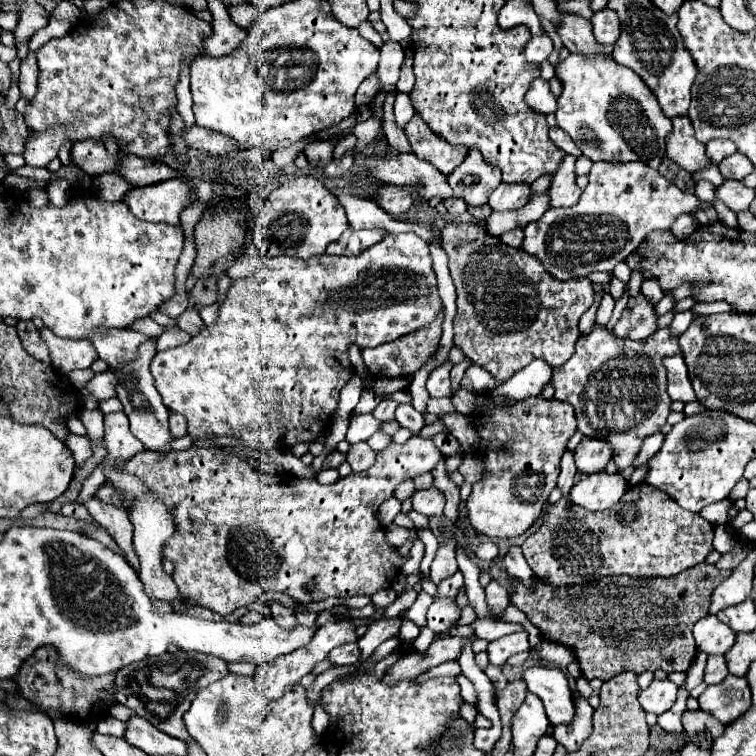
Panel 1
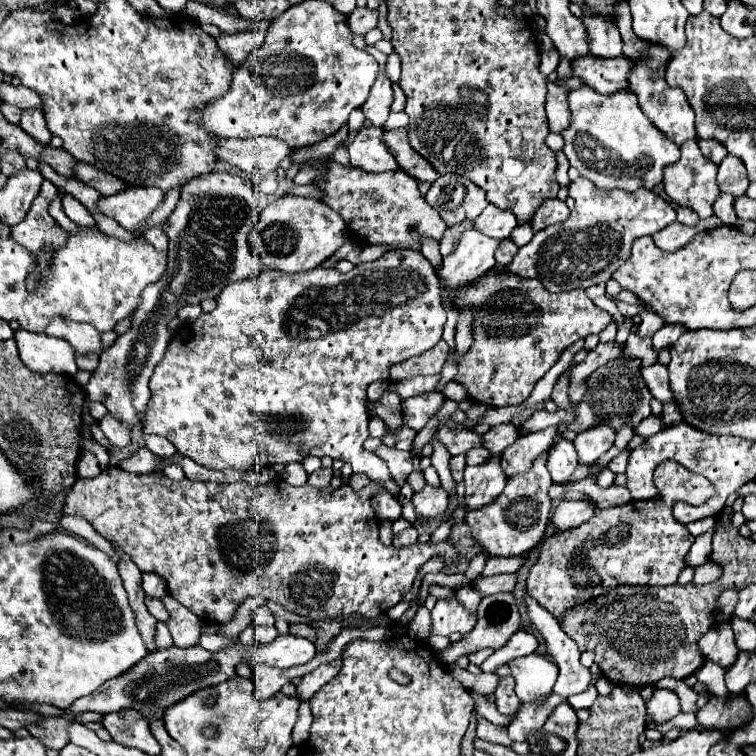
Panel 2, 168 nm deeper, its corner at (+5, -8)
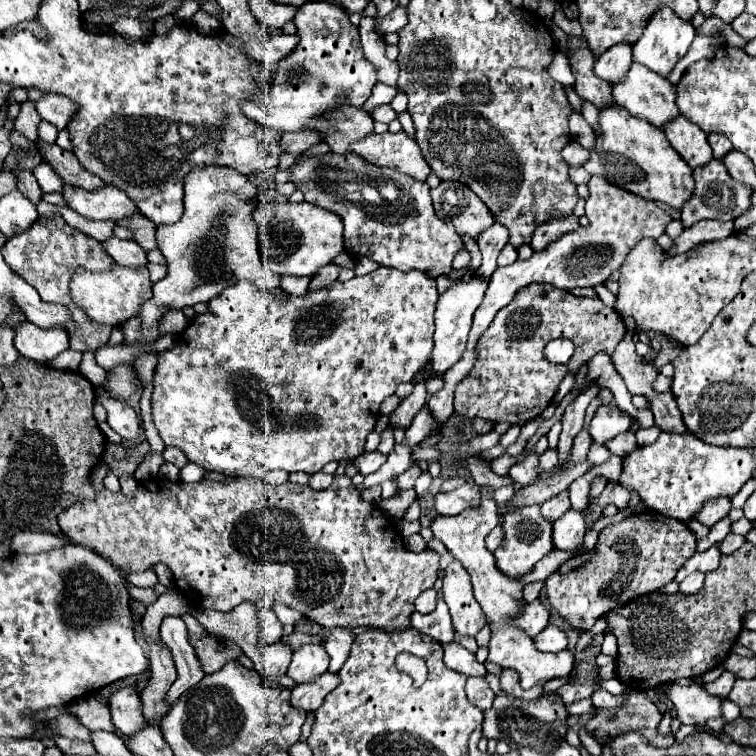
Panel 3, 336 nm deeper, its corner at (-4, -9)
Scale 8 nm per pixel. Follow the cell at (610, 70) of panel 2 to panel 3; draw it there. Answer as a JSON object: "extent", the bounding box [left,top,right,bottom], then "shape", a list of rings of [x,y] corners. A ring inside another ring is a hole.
{"extent":[612,64,678,130],"shape":[[[632,64],[630,72],[626,74],[626,80],[622,84],[616,84],[612,90],[614,102],[622,108],[626,108],[632,116],[648,120],[654,128],[662,130],[664,124],[668,124],[672,118],[678,116],[676,106],[676,86],[670,84],[666,78],[658,76],[656,72],[650,72],[648,68],[642,68],[640,64]]]}

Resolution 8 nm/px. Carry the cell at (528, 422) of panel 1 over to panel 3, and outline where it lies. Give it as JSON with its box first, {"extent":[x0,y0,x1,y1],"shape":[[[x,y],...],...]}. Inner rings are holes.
{"extent":[494,506,552,580],"shape":[[[540,506],[522,508],[522,510],[518,510],[518,512],[506,514],[504,520],[502,520],[502,526],[504,526],[504,540],[502,540],[502,544],[498,546],[498,550],[494,552],[494,556],[496,556],[496,566],[498,566],[498,570],[500,570],[502,574],[506,574],[508,578],[512,578],[512,580],[518,580],[518,578],[522,578],[524,574],[528,574],[528,572],[534,568],[534,564],[536,564],[538,560],[542,560],[542,558],[552,550],[552,540],[550,540],[552,524],[546,524],[546,520],[542,520],[538,508],[540,508]]]}

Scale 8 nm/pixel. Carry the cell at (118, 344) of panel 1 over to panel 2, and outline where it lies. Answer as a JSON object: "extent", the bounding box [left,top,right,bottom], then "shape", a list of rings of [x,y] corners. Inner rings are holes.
{"extent":[45,319,103,355],"shape":[[[53,319],[53,323],[49,323],[45,333],[69,341],[79,355],[91,355],[91,353],[99,355],[103,351],[101,333],[89,323],[83,325],[83,323],[69,323],[65,319]]]}

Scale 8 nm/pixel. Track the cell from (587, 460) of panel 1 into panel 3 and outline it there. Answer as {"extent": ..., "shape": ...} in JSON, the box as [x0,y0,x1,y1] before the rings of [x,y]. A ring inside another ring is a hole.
{"extent":[590,404,632,444],"shape":[[[614,404],[610,406],[600,406],[590,422],[590,434],[594,438],[594,442],[604,444],[608,440],[612,440],[614,436],[618,436],[620,432],[630,430],[632,426],[632,418],[618,410]]]}

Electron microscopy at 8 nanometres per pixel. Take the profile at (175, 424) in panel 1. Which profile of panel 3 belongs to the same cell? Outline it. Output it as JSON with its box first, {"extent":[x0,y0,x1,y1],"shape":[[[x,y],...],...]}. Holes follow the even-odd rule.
{"extent":[162,446,188,468],"shape":[[[166,446],[162,456],[164,456],[164,460],[166,460],[166,462],[174,464],[176,468],[182,468],[182,466],[186,466],[186,464],[188,464],[188,458],[184,456],[184,452],[182,452],[182,450],[178,450],[178,448],[174,448],[174,446]]]}

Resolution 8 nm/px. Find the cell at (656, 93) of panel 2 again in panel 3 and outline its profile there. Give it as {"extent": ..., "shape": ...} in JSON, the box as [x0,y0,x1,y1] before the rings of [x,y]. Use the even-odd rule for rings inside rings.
{"extent":[664,114,712,168],"shape":[[[682,114],[666,124],[664,134],[690,168],[706,166],[712,160],[712,148],[706,134],[696,124],[690,124],[690,120],[686,120]]]}

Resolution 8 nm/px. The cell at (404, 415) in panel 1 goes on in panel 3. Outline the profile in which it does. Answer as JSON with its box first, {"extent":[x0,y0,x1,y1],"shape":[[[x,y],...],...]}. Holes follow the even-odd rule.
{"extent":[466,455,514,488],"shape":[[[475,455],[467,460],[466,467],[471,473],[474,483],[478,486],[492,486],[492,488],[502,488],[502,486],[510,486],[510,484],[514,484],[514,482],[512,482],[508,476],[500,478],[500,476],[496,475],[492,471],[490,464],[480,460]]]}

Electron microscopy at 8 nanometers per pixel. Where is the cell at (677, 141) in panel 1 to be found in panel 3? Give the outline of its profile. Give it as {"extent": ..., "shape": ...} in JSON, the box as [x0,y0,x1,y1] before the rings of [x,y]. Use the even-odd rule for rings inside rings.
{"extent":[682,160,752,228],"shape":[[[712,160],[706,164],[706,168],[696,168],[694,170],[694,180],[696,180],[696,190],[692,200],[688,200],[686,208],[682,208],[682,226],[690,228],[700,220],[736,220],[740,214],[744,214],[752,202],[752,188],[734,180],[726,166],[720,160]]]}

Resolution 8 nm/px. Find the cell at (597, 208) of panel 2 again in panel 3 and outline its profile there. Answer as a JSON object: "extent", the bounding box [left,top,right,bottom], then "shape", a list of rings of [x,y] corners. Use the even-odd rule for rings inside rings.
{"extent":[426,176,672,436],"shape":[[[592,176],[592,180],[588,182],[588,188],[590,188],[590,198],[586,200],[586,216],[590,220],[588,228],[578,228],[576,232],[562,236],[560,240],[550,244],[544,252],[532,254],[530,260],[522,260],[522,262],[516,260],[510,266],[496,268],[496,272],[488,284],[488,290],[484,294],[484,300],[474,314],[474,324],[470,330],[468,346],[466,346],[466,352],[462,354],[464,358],[456,364],[456,368],[452,368],[450,372],[446,372],[446,376],[442,376],[444,388],[440,392],[432,394],[426,402],[426,406],[430,408],[432,420],[434,420],[434,428],[432,428],[430,436],[438,434],[444,428],[444,424],[450,420],[450,416],[454,414],[454,404],[452,404],[454,384],[458,384],[458,380],[462,380],[462,376],[466,376],[466,372],[474,366],[474,344],[478,342],[478,336],[490,326],[496,312],[512,302],[514,294],[520,288],[524,288],[532,282],[552,284],[562,290],[584,288],[584,286],[592,288],[596,284],[602,284],[614,270],[618,270],[624,264],[632,246],[636,246],[642,238],[658,238],[660,234],[664,234],[664,228],[672,220],[662,208],[658,208],[656,202],[646,200],[642,196],[634,196],[632,192],[626,192],[624,188],[610,184],[602,176]]]}

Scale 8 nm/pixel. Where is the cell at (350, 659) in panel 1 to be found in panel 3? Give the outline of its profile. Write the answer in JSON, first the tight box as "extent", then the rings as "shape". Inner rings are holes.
{"extent":[292,672,338,712],"shape":[[[324,672],[318,680],[310,682],[310,684],[298,684],[296,688],[292,688],[292,706],[306,710],[306,712],[314,712],[326,698],[328,692],[332,692],[338,686],[338,674],[330,674]]]}

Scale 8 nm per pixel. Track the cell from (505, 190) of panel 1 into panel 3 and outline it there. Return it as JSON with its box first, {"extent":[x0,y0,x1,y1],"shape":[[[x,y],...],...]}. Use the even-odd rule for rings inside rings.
{"extent":[476,222,508,282],"shape":[[[496,222],[486,232],[482,232],[482,236],[478,238],[478,246],[480,246],[480,252],[482,252],[482,264],[476,270],[478,278],[482,278],[484,282],[490,282],[490,276],[496,270],[498,252],[506,244],[508,244],[508,232],[506,232],[506,228],[502,228],[502,224]]]}

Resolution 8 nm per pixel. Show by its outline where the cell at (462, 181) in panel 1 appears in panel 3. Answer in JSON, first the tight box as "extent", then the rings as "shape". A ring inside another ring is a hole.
{"extent":[430,182,494,240],"shape":[[[440,182],[438,188],[430,190],[436,216],[448,224],[452,224],[458,236],[470,236],[478,240],[478,236],[494,224],[490,210],[466,184],[458,182]]]}

